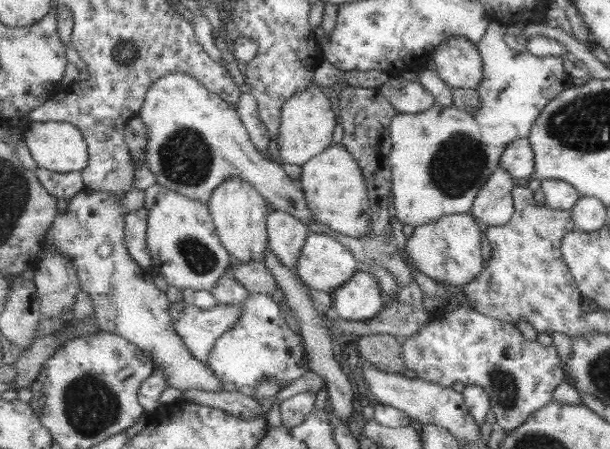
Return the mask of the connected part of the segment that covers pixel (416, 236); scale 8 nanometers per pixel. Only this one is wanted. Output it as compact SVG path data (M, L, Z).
M449 214L430 224L418 226L406 243L410 260L430 278L443 284L466 285L480 276L482 268L482 230L468 214Z

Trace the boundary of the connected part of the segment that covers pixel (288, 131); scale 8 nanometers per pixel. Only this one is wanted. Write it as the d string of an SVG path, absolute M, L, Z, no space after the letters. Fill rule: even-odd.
M318 82L310 88L296 93L284 108L281 136L278 140L279 151L284 163L306 165L314 157L325 153L334 142L334 132L338 128L338 114L326 89L320 88Z

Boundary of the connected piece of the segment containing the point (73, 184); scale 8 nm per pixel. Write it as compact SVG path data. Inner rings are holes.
M38 167L37 175L50 194L71 200L82 190L87 189L84 175L80 172L55 172Z

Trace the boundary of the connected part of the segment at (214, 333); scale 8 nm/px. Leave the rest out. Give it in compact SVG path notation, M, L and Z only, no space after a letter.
M184 300L172 304L170 313L178 333L184 337L194 355L209 364L210 353L218 339L232 330L244 316L244 304L220 304L206 310Z

